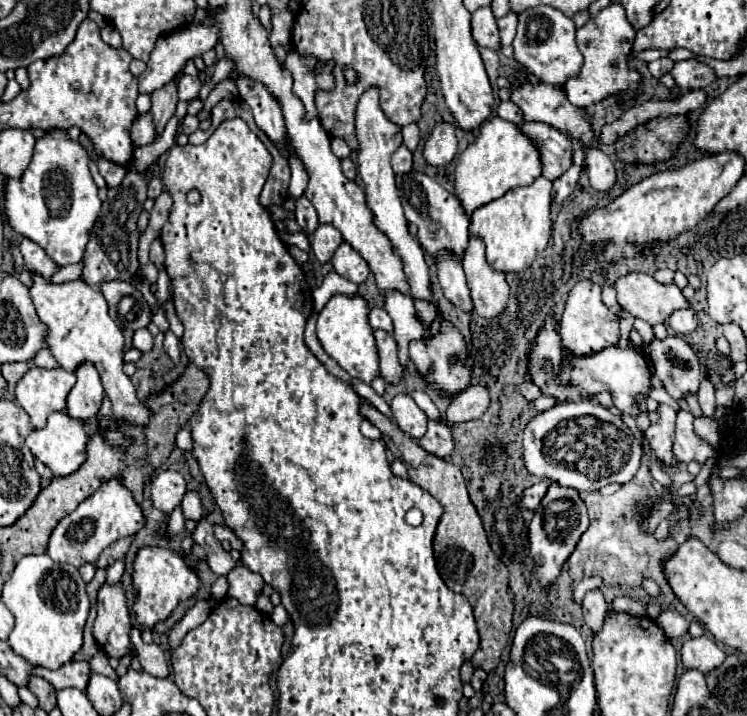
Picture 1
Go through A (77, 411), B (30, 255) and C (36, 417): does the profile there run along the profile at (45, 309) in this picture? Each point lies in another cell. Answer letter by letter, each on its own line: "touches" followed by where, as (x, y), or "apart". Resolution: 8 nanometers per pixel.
A: touches (96, 371)
B: touches (40, 275)
C: touches (66, 369)

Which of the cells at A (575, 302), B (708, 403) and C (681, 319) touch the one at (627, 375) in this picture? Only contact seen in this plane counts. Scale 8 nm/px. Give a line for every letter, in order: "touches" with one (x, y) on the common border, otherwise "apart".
A: touches (578, 354)
B: apart
C: apart

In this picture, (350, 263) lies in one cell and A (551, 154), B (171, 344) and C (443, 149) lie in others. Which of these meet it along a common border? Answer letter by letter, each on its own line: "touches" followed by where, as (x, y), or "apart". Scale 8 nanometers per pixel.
A: apart
B: apart
C: apart

